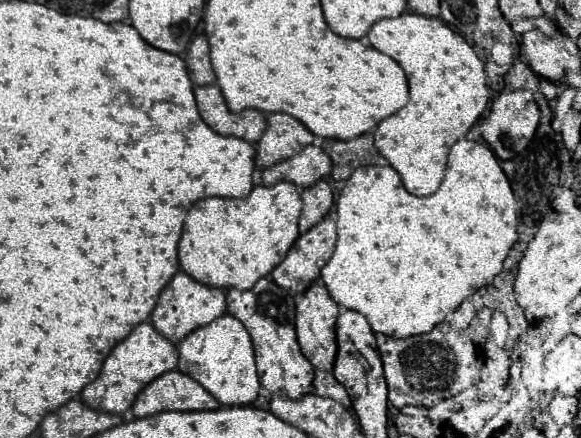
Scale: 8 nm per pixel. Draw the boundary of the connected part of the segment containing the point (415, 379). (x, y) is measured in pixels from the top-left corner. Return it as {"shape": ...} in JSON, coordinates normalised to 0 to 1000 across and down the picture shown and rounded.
{"shape":[[[757,735],[747,744],[747,753],[706,772],[675,772],[664,763],[651,763],[651,804],[682,813],[699,849],[699,872],[706,881],[709,913],[699,909],[695,918],[678,918],[682,932],[692,932],[699,922],[716,922],[719,904],[730,904],[726,927],[740,932],[744,913],[775,909],[778,895],[792,895],[826,872],[826,849],[830,849],[826,817],[833,813],[833,804],[819,785],[819,763],[812,744],[806,744],[802,753],[778,753],[771,735]]]}

